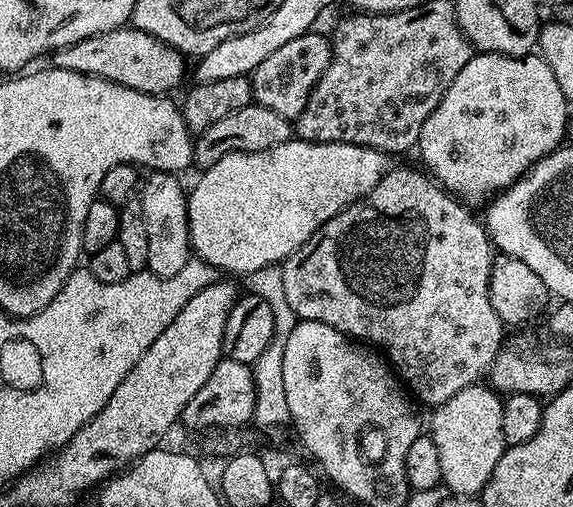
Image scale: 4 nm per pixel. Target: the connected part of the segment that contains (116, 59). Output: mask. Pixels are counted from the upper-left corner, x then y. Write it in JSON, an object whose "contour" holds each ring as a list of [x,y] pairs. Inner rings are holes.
{"contour":[[[133,26],[113,28],[104,34],[96,34],[75,44],[55,48],[52,59],[53,67],[60,70],[72,70],[85,76],[99,76],[153,96],[173,93],[173,88],[185,78],[188,64],[187,57],[181,52],[160,42],[160,38]]]}

